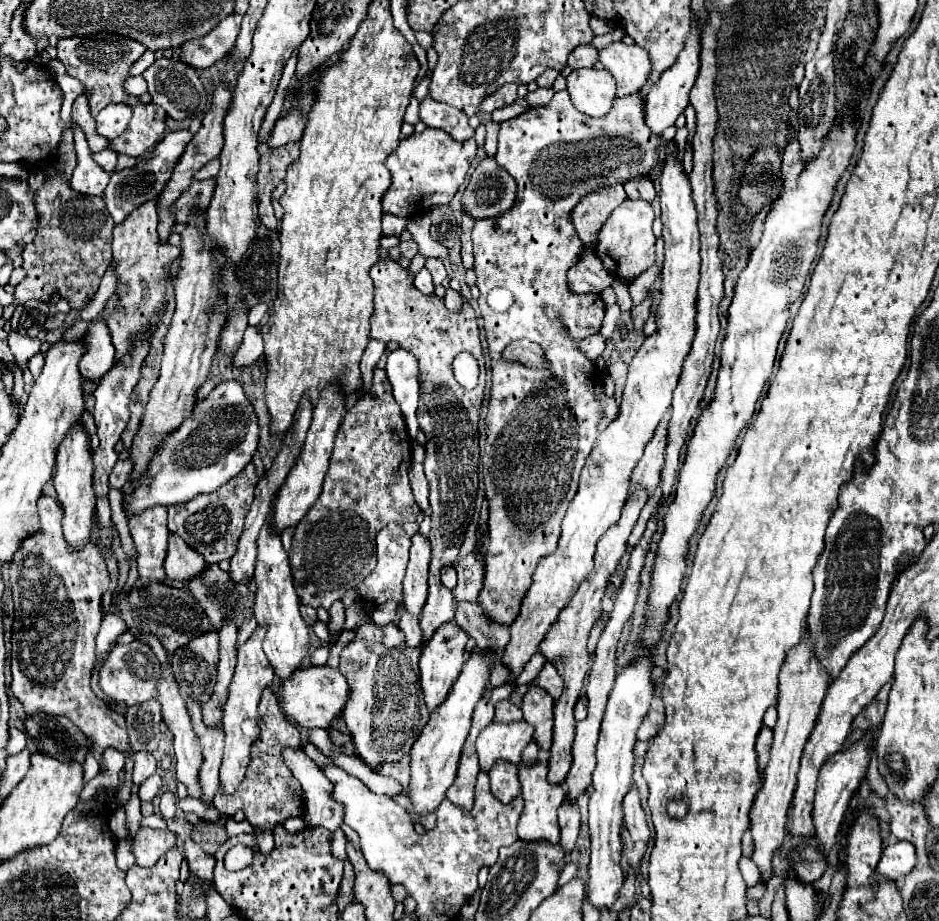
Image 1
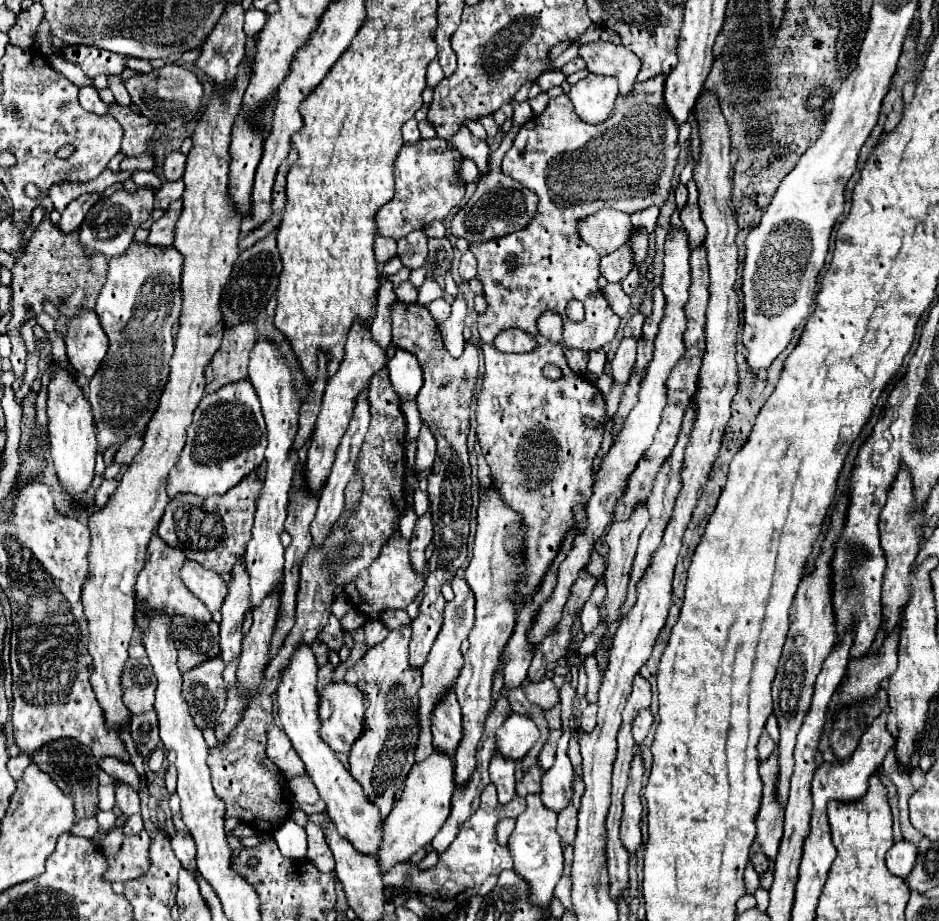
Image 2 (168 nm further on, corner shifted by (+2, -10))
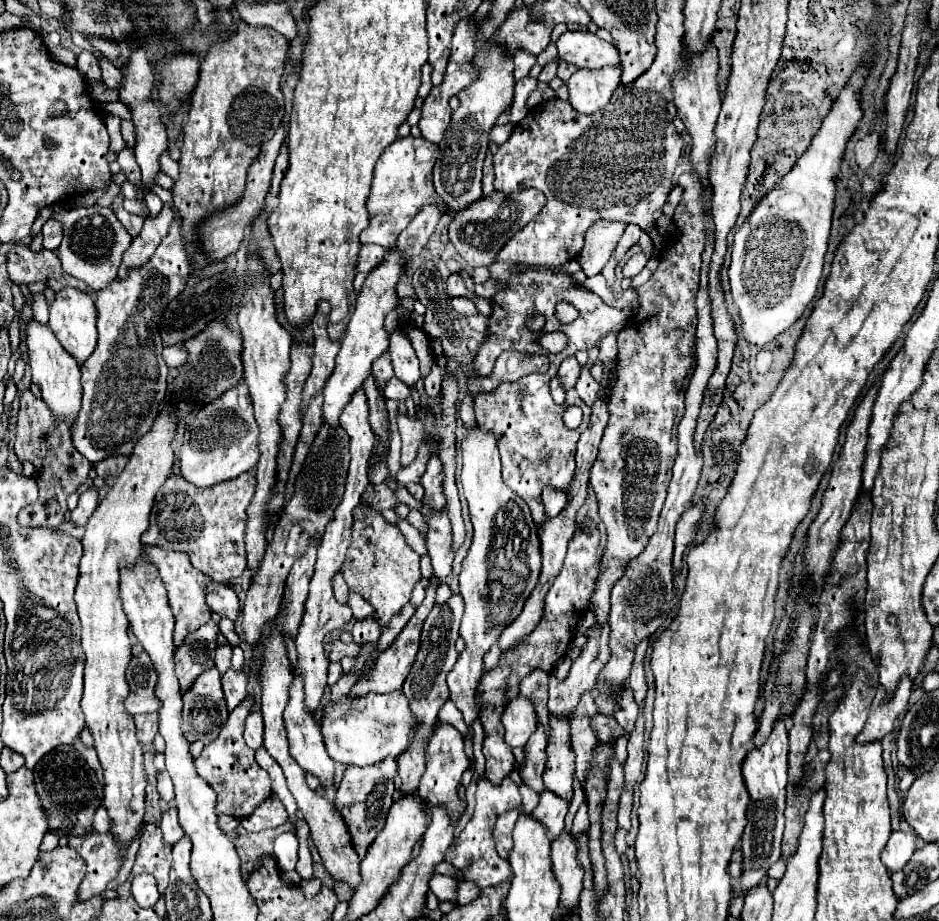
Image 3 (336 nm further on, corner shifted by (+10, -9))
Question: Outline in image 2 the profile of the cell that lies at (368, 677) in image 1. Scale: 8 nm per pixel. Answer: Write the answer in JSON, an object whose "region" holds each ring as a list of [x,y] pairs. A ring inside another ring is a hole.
{"region":[[[410,628],[390,632],[388,638],[376,646],[370,646],[366,654],[346,670],[344,682],[354,684],[358,690],[364,690],[368,694],[368,708],[364,714],[364,734],[354,742],[350,750],[350,774],[354,780],[360,782],[364,788],[364,794],[380,808],[382,816],[386,816],[392,810],[392,796],[398,788],[404,786],[404,780],[414,764],[414,750],[416,750],[416,738],[420,738],[420,728],[416,726],[416,710],[420,710],[420,704],[416,702],[416,690],[420,690],[420,670],[412,668],[408,662],[408,642],[410,642]]]}

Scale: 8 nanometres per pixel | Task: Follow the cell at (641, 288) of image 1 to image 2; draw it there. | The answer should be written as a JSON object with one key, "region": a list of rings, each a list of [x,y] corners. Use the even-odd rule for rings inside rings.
{"region":[[[636,312],[624,326],[624,336],[636,336],[640,338],[642,336],[642,326],[646,322],[646,316],[642,312]]]}

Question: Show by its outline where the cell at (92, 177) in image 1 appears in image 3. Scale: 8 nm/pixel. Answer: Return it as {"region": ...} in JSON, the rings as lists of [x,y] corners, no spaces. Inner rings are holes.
{"region":[[[46,221],[42,227],[42,247],[48,251],[54,251],[60,247],[62,241],[62,225],[58,221]]]}

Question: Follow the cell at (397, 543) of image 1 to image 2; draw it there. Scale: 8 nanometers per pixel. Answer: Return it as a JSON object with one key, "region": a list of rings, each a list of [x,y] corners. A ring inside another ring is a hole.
{"region":[[[398,530],[382,546],[376,562],[358,574],[354,586],[360,592],[362,600],[368,604],[370,618],[380,618],[380,614],[384,610],[396,610],[396,608],[404,610],[410,602],[414,602],[414,598],[420,594],[424,582],[414,572],[414,568],[410,564],[410,556],[408,556],[408,540],[404,540]]]}

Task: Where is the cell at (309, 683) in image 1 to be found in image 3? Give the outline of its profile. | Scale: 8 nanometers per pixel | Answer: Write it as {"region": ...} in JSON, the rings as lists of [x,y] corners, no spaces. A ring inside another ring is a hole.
{"region":[[[402,691],[388,695],[368,693],[360,699],[342,697],[340,703],[330,703],[322,719],[322,735],[328,755],[344,765],[376,765],[386,757],[398,759],[410,745],[418,721],[412,717],[408,699]]]}

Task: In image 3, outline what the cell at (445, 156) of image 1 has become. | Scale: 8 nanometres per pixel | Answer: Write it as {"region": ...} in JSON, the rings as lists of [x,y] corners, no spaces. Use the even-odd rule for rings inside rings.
{"region":[[[422,137],[396,139],[380,155],[374,169],[374,183],[368,197],[368,219],[370,225],[360,233],[362,243],[374,243],[380,247],[396,247],[396,237],[408,227],[412,217],[422,209],[424,203],[440,201],[432,185],[432,167],[438,157],[438,147]]]}

